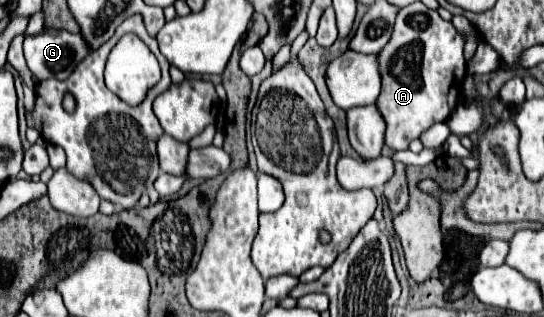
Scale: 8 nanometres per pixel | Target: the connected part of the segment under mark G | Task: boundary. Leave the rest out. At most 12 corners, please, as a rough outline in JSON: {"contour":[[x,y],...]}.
{"contour":[[46,29],[24,39],[36,79],[64,81],[92,49],[82,33]]}

